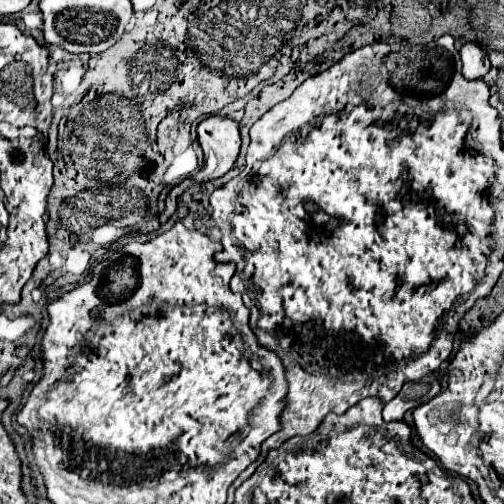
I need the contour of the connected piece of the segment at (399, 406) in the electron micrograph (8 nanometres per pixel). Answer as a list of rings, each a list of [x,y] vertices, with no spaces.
[[[425,376],[417,382],[405,382],[401,392],[383,406],[383,420],[385,422],[401,420],[407,410],[421,406],[423,402],[431,400],[439,392],[441,392],[441,386],[439,386],[437,378],[433,378],[433,376]]]

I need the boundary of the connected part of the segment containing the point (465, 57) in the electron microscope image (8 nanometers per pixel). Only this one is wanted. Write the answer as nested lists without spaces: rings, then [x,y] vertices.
[[[465,44],[461,48],[461,60],[465,80],[481,80],[491,70],[487,52],[481,50],[477,44]]]

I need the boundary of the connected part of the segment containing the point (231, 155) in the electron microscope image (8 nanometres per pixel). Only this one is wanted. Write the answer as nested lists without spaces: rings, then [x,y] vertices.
[[[209,116],[209,118],[201,120],[199,126],[197,126],[197,140],[199,140],[199,146],[201,146],[201,150],[203,150],[203,160],[205,160],[205,162],[203,162],[203,168],[201,168],[195,176],[183,180],[183,182],[179,182],[177,186],[171,188],[169,196],[165,198],[165,210],[159,214],[159,222],[161,222],[161,224],[165,224],[165,222],[169,220],[169,216],[175,212],[175,208],[177,208],[177,196],[179,196],[185,188],[189,188],[189,186],[193,186],[193,184],[201,184],[201,182],[213,180],[213,178],[221,178],[223,174],[227,174],[227,172],[233,168],[233,162],[235,162],[235,158],[237,158],[237,154],[239,154],[239,148],[241,148],[239,124],[237,124],[235,120],[231,120],[231,118]]]

